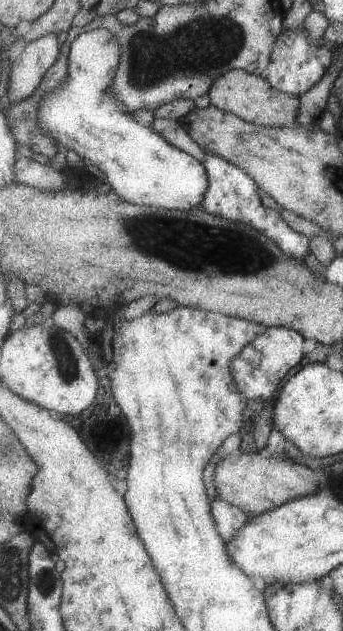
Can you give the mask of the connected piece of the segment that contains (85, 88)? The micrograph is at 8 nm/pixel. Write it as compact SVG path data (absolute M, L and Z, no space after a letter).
M98 28L79 35L70 51L70 73L66 81L40 101L38 127L44 135L52 137L60 148L72 149L78 155L82 155L87 164L98 166L107 175L108 183L124 201L172 211L201 207L209 186L207 167L196 157L170 143L154 127L140 123L132 113L124 109L120 98L116 99L110 93L110 85L114 83L121 59L122 47L112 31Z

